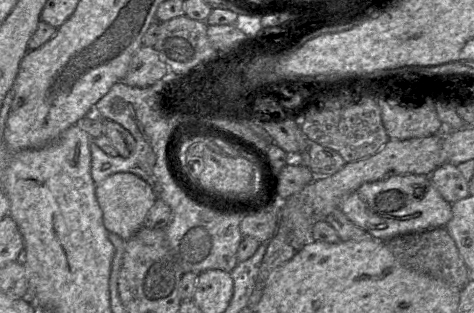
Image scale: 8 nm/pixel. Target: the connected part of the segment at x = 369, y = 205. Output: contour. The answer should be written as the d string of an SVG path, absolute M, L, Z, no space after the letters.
M399 174L364 183L343 199L340 209L374 238L387 240L402 234L445 227L452 217L452 204L441 196L429 175Z

